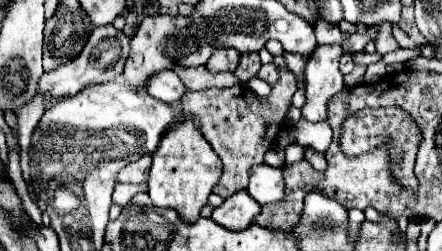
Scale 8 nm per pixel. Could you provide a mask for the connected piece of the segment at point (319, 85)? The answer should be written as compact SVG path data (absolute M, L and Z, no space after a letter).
M318 45L306 65L306 103L302 117L306 121L326 121L328 101L344 89L344 77L338 69L342 55L340 45Z

